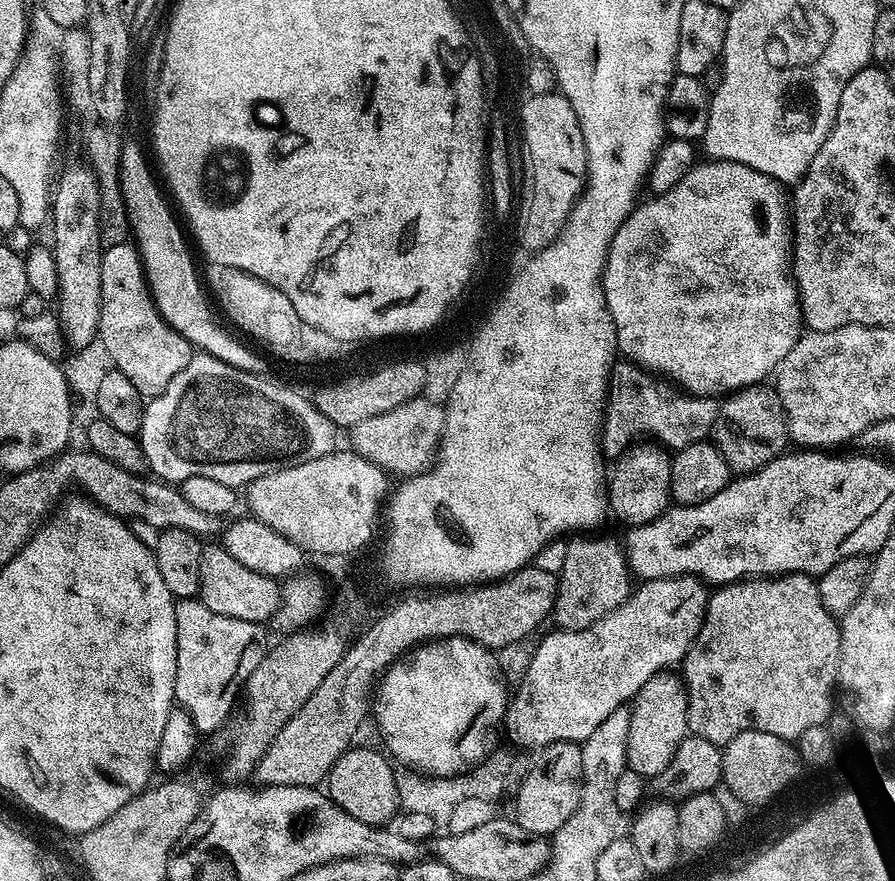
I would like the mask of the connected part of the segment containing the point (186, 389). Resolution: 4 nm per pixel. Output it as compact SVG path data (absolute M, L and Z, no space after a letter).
M193 354L190 362L166 386L164 392L145 403L138 439L153 477L164 482L186 478L214 478L225 486L240 490L254 478L274 470L293 468L302 462L322 458L337 447L338 429L323 416L308 396L285 392L285 383L271 384L268 378L238 370L213 356Z

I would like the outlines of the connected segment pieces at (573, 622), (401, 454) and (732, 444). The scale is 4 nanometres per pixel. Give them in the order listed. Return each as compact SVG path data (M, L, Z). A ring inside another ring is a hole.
M572 538L567 541L566 562L558 573L556 585L556 601L552 607L551 619L556 620L555 627L566 632L586 630L594 622L598 622L606 614L610 614L622 602L628 599L630 573L619 543L612 540L584 540L588 538Z
M424 394L415 396L410 402L402 402L402 406L394 406L394 410L386 410L386 414L358 422L358 426L350 429L351 451L374 462L374 466L384 473L396 475L396 478L407 478L425 471L440 447L440 435L444 429L443 407L426 397Z
M761 382L752 384L748 388L741 388L739 392L733 392L727 398L721 399L716 410L716 421L712 423L710 440L728 463L729 469L736 474L757 472L776 456L781 455L789 447L790 437L788 419L782 410L782 402L778 398L775 387Z

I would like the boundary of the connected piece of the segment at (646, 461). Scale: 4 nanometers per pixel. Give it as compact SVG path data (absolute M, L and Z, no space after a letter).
M632 442L625 448L622 455L615 457L613 466L607 473L608 481L608 512L616 515L624 526L645 524L670 507L670 470L672 456L669 449L656 442Z

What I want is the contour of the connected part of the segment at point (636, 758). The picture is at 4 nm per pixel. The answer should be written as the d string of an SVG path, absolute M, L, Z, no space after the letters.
M665 670L650 678L632 701L628 713L628 741L624 747L626 764L629 769L643 778L662 774L674 758L674 750L684 741L688 731L688 693L679 675L671 676Z

